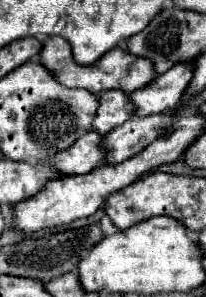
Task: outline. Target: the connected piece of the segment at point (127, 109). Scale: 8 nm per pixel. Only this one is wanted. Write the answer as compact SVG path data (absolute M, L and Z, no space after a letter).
M105 91L99 95L99 109L93 119L93 131L99 135L105 135L113 127L125 123L133 113L133 105L129 101L129 95L123 91Z

